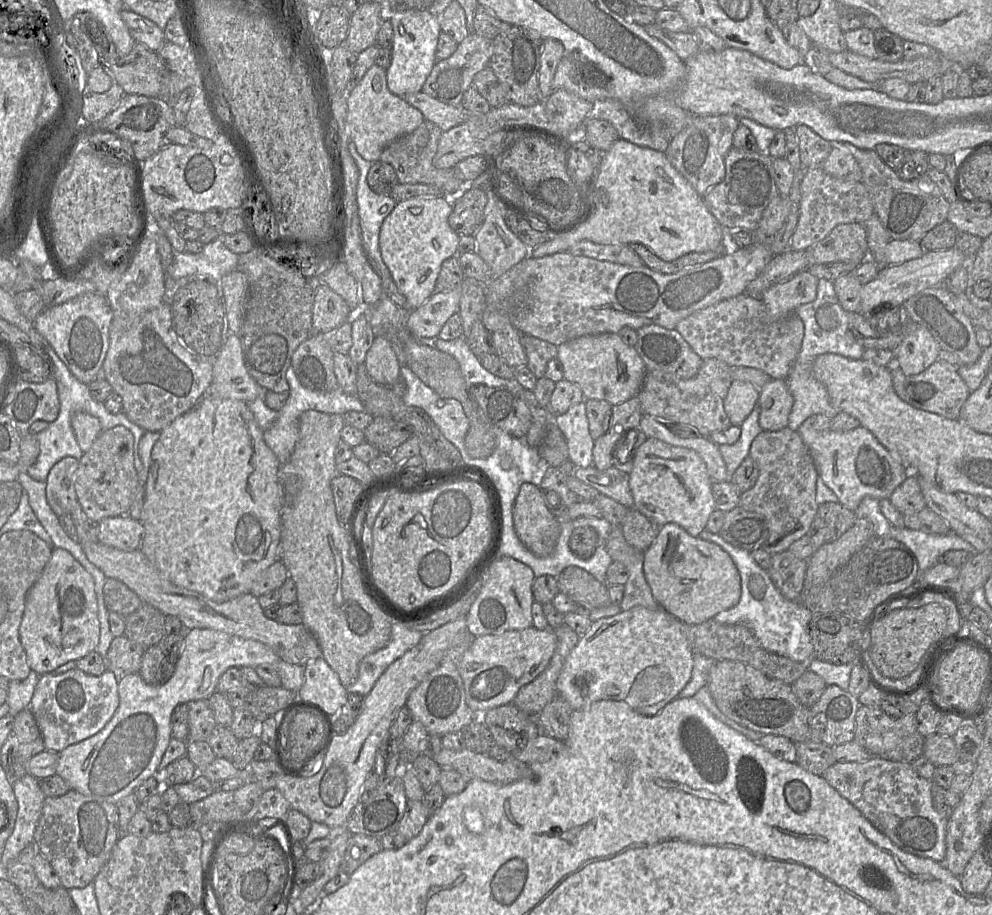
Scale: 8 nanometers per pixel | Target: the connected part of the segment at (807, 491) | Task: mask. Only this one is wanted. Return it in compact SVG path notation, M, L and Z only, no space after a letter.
M789 426L778 431L761 431L750 446L749 456L757 464L759 476L751 489L741 493L739 507L758 513L766 519L769 537L761 549L770 554L787 551L793 542L808 532L817 514L819 506L816 502L817 468L799 432L790 429Z

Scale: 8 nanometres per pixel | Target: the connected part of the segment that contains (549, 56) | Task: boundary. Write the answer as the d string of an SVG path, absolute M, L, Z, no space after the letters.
M550 38L542 41L538 74L541 100L545 100L553 92L553 77L563 56L564 47L560 41Z

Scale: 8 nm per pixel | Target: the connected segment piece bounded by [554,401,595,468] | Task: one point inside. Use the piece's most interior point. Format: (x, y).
(574, 424)

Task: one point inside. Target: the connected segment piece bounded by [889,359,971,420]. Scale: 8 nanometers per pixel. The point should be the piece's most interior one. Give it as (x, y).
(939, 389)

